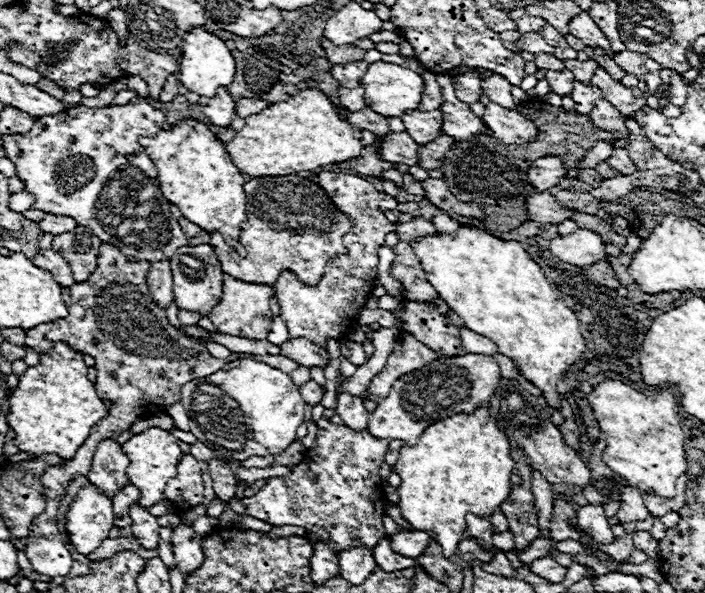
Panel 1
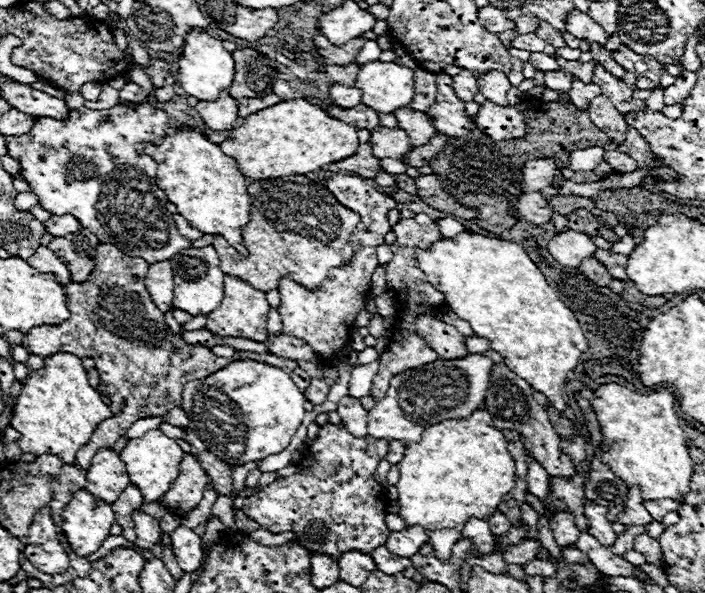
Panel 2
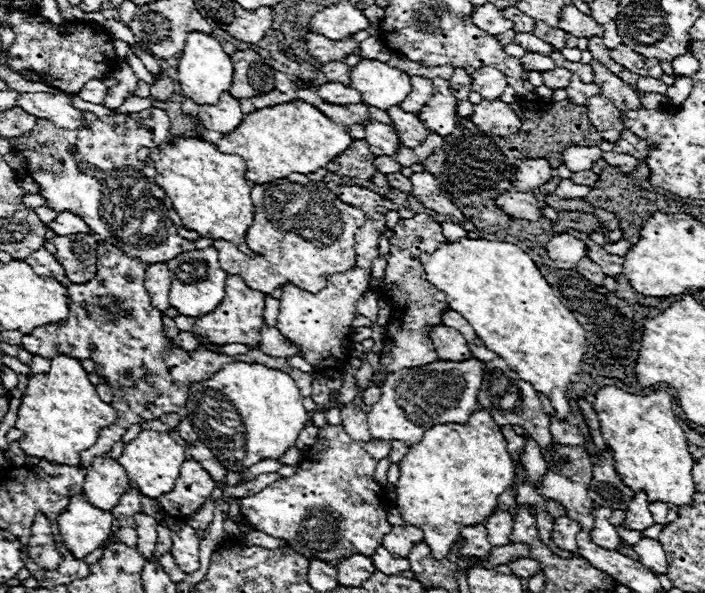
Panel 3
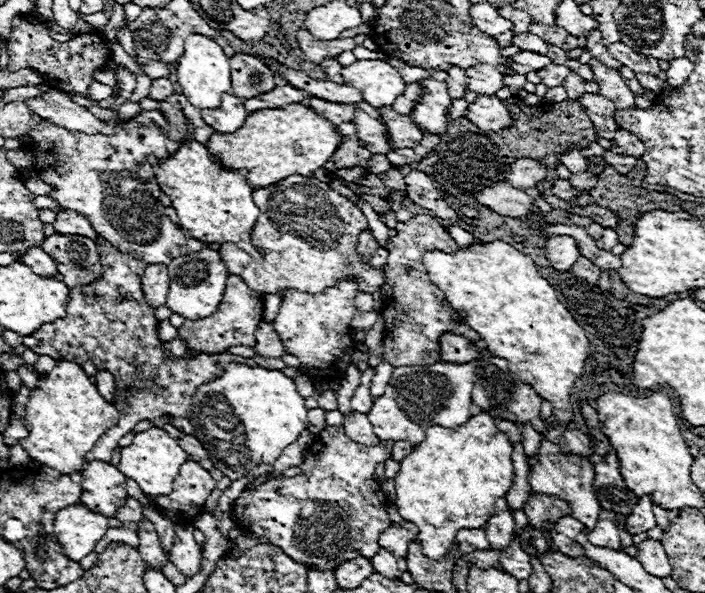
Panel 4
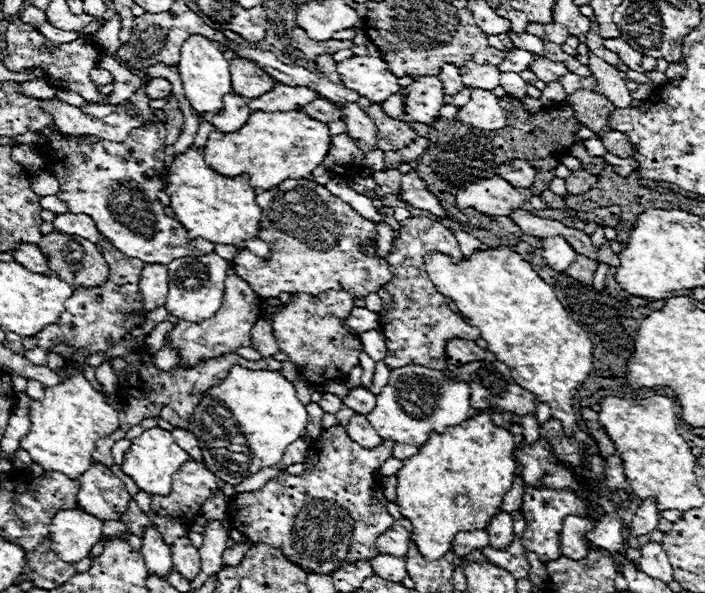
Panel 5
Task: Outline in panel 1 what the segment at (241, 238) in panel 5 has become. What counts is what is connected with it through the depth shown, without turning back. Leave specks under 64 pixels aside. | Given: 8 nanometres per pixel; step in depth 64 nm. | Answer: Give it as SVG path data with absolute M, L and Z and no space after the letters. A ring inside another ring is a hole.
M180 120L170 130L160 130L154 138L138 140L158 170L158 186L164 198L180 208L186 220L206 232L220 232L228 240L240 238L240 224L246 220L244 176L234 166L226 146L216 134L196 120Z

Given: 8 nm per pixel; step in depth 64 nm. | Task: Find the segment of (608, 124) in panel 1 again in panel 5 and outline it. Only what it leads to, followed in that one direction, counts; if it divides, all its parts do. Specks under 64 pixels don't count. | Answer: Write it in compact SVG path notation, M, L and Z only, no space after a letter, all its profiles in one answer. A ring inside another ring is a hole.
M580 90L580 92L570 94L564 102L574 106L572 110L576 112L576 118L580 122L584 122L594 134L604 136L612 130L608 126L608 118L610 118L614 106L606 96L592 92L592 90Z

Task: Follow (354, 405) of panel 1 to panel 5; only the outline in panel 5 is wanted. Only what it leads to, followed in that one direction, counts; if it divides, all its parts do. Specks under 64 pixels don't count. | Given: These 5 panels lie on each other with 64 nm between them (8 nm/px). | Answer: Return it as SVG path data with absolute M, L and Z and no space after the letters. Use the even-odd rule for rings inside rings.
M354 414L350 418L350 422L344 426L344 430L348 430L348 436L364 448L376 448L382 444L380 436L376 436L372 424L368 424L366 416L362 416L362 414Z

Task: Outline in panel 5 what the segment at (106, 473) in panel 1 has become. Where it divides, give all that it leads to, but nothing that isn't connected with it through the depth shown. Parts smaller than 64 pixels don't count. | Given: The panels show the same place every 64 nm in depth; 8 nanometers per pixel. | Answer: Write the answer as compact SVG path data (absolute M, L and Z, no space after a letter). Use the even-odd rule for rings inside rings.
M94 462L80 476L78 508L100 516L102 520L120 520L130 502L124 482L104 464Z

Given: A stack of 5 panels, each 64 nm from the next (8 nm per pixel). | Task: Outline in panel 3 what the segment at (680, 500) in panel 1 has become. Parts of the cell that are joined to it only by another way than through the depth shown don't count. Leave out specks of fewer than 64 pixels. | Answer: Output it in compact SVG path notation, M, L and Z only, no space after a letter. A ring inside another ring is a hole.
M652 502L652 504L650 504L650 512L652 512L652 516L654 516L654 522L666 526L666 524L668 524L666 514L668 514L670 508L672 508L672 506L670 506L668 502Z

